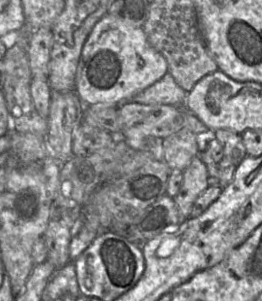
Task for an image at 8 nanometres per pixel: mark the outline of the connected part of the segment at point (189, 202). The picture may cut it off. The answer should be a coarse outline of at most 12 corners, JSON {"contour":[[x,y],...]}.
{"contour":[[198,156],[182,171],[173,198],[180,223],[191,217],[195,200],[209,186]]}

